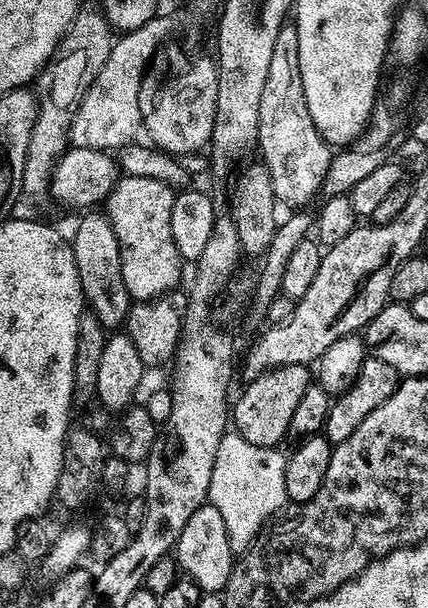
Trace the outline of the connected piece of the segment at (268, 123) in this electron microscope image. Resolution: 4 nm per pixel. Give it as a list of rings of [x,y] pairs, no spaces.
[[[290,22],[283,24],[280,34],[276,34],[268,79],[264,82],[264,94],[260,94],[257,151],[260,163],[268,170],[274,199],[279,205],[287,204],[290,210],[306,210],[314,199],[319,199],[322,183],[328,174],[332,148],[320,130],[316,130],[312,114],[308,114],[304,82],[300,78],[300,38],[297,28]]]

